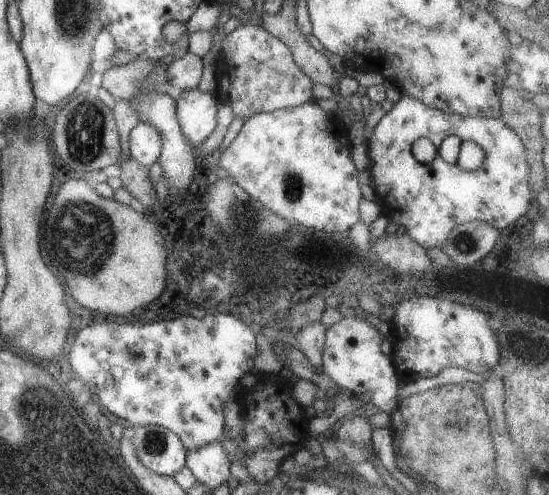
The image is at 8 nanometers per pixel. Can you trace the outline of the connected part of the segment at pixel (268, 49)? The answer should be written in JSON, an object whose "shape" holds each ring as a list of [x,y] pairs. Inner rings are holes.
{"shape":[[[253,22],[238,25],[222,40],[221,51],[215,62],[215,77],[220,94],[226,94],[235,118],[251,117],[261,112],[272,112],[276,109],[300,106],[315,100],[313,97],[313,82],[296,66],[292,51],[275,36],[272,36],[265,25]]]}

